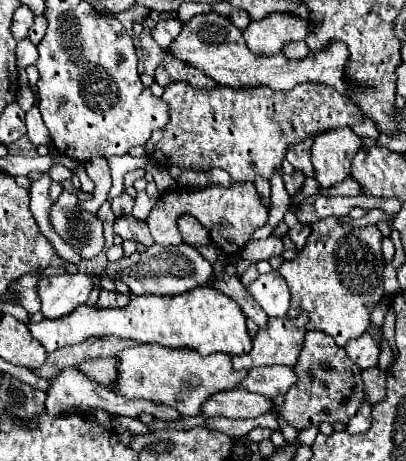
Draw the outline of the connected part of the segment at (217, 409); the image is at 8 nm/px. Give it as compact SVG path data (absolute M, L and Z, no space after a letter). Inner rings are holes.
M243 388L213 394L203 404L203 416L223 416L223 418L233 418L233 420L257 418L271 410L273 410L271 400L267 400L259 394L251 394Z

